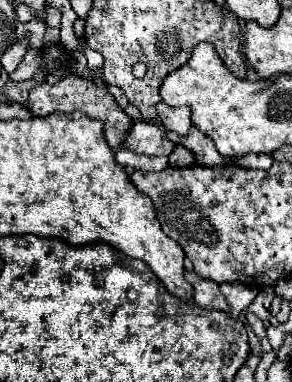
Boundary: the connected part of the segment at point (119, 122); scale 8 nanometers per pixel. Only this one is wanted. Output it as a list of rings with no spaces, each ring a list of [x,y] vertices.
[[[68,75],[64,77],[62,81],[58,81],[56,85],[48,85],[48,83],[40,83],[36,85],[32,91],[30,91],[30,99],[28,99],[28,109],[34,113],[34,115],[50,115],[50,113],[72,113],[74,109],[76,111],[82,111],[94,119],[100,119],[104,123],[104,135],[106,135],[106,141],[112,149],[118,149],[130,127],[132,127],[132,119],[118,107],[118,103],[114,101],[114,97],[106,91],[106,87],[100,87],[96,85],[94,81],[86,79],[86,77],[78,77],[78,75]]]

